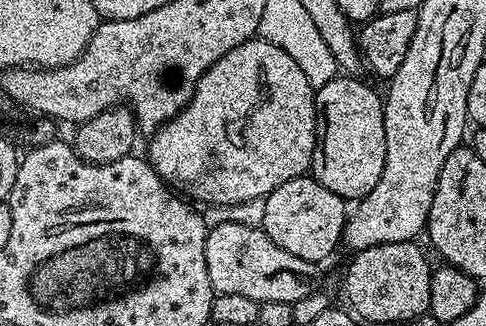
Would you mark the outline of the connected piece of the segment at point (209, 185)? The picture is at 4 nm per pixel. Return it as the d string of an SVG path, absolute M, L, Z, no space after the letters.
M255 36L249 42L232 48L232 52L228 52L220 60L216 60L216 64L212 64L212 68L208 68L208 72L204 72L204 76L200 76L189 104L175 118L169 118L166 123L149 135L150 154L148 153L148 161L156 173L165 180L167 186L195 203L207 202L206 206L210 208L215 206L230 207L244 201L265 199L266 195L272 193L276 188L280 188L280 184L288 184L288 180L303 177L310 169L314 149L318 143L318 113L314 103L315 89L308 80L308 76L304 76L300 64L296 64L296 60L292 60L292 56L288 56L288 52L276 48L276 44L268 44L262 38Z

